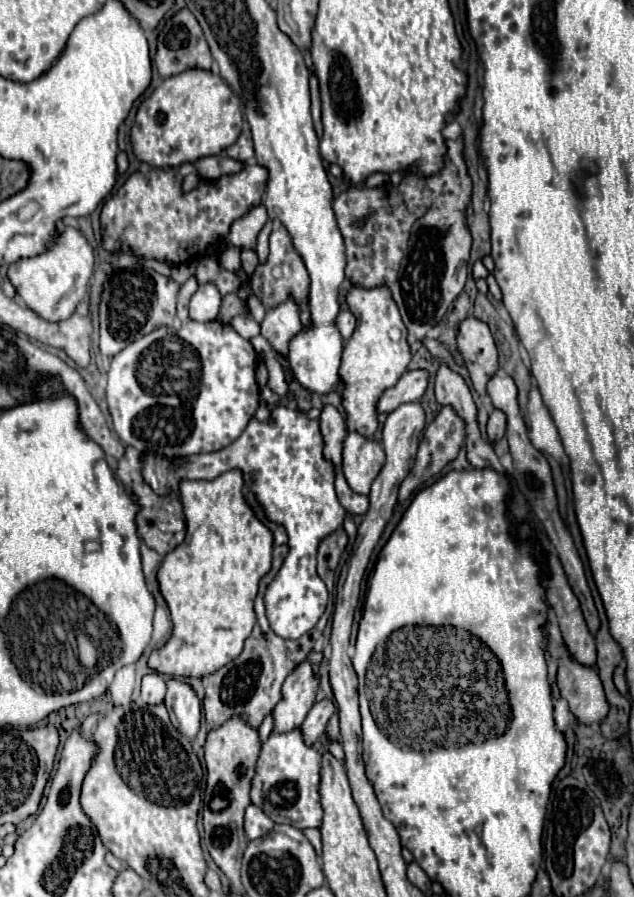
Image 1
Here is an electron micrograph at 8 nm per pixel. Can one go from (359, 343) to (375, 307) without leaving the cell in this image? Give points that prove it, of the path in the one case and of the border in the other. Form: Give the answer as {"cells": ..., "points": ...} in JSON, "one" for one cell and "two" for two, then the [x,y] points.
{"cells":"one","points":[[371,324]]}

